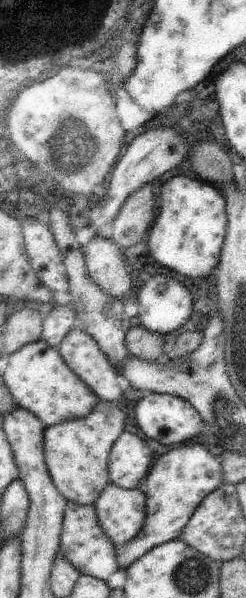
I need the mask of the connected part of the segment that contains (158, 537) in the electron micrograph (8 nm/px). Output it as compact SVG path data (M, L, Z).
M186 444L180 448L172 449L170 452L154 460L146 478L146 518L140 532L134 538L131 538L131 541L125 542L125 546L120 545L116 547L115 557L120 567L119 570L126 570L135 560L144 556L144 554L154 547L178 539L200 502L217 486L222 484L223 470L220 459L210 455L206 448L200 445L191 446L190 444Z

